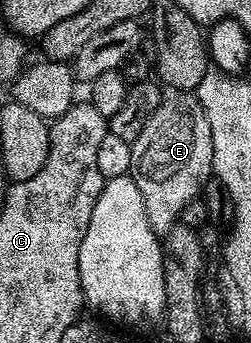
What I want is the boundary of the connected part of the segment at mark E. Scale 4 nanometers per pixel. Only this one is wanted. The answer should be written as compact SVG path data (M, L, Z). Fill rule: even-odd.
M191 92L164 97L130 144L130 176L145 200L145 216L153 232L165 236L179 222L181 208L202 195L213 174L213 132L209 132L209 120L198 97Z

